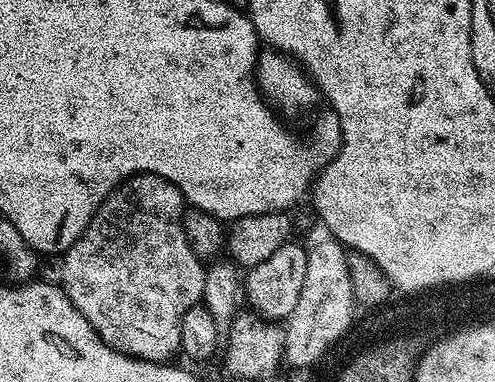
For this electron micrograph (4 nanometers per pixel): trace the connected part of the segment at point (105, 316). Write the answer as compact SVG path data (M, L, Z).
M138 174L132 178L126 179L121 188L115 190L106 199L103 205L97 210L88 229L84 235L79 238L67 250L62 257L63 261L63 280L62 287L69 299L76 304L81 312L88 318L88 322L96 329L96 332L105 342L133 358L145 359L148 362L165 362L173 354L180 351L182 340L183 316L195 305L198 305L205 293L205 266L202 259L196 256L194 249L191 248L187 240L184 216L187 209L187 203L182 196L178 186L171 184L165 177L159 177L157 174Z

